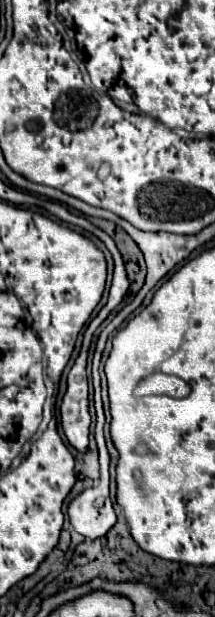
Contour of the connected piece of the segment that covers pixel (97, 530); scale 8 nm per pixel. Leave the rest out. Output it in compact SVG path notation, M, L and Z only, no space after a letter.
M98 419L96 425L96 443L100 449L100 481L92 489L84 489L68 507L68 517L76 533L80 533L84 539L100 539L104 537L116 523L116 513L112 509L110 501L110 453L106 449L104 433L102 433L104 421Z

